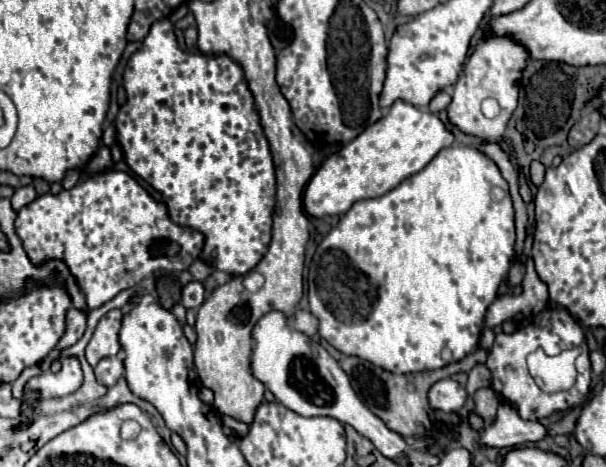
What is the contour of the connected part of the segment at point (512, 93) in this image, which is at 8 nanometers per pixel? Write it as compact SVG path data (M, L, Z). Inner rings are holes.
M486 29L486 39L476 45L472 57L468 59L464 71L460 73L460 77L454 85L454 95L446 109L448 121L452 125L456 125L462 133L482 137L490 143L498 143L504 149L504 153L508 153L510 161L514 161L514 157L510 155L510 149L504 141L504 129L506 129L506 123L508 123L512 111L518 105L518 81L520 81L520 75L522 75L520 71L522 71L526 59L528 59L528 51L522 45L518 45L510 37L492 37L490 31ZM486 97L498 99L498 103L502 107L502 111L496 119L486 119L480 111L480 103Z

